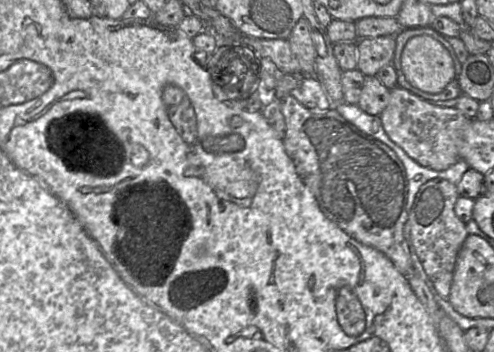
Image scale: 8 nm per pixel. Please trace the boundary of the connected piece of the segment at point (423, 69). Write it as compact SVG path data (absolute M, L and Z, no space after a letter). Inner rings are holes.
M427 35L410 39L401 54L401 70L415 88L440 93L455 79L455 65L446 48Z

